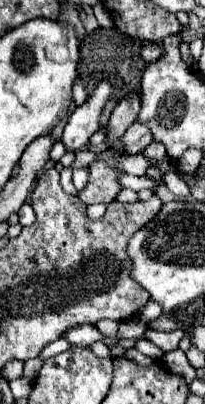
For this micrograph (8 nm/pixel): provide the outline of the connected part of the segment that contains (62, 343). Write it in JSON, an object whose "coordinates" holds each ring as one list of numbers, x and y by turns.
{"coordinates":[[59,338,58,340,48,344,40,353,39,357,41,357,43,360,46,360,52,356,66,351,70,347,71,345,66,339]]}

